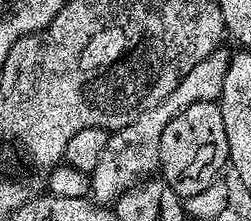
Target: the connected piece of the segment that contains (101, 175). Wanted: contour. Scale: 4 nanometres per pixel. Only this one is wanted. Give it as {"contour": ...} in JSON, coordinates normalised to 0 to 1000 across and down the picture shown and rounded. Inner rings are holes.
{"contour":[[[865,222],[845,249],[817,258],[817,276],[769,294],[769,312],[737,330],[705,403],[689,403],[689,421],[673,421],[657,457],[562,511],[546,548],[514,548],[514,566],[498,566],[478,593],[430,606],[418,692],[402,692],[402,729],[386,729],[386,747],[355,778],[363,819],[355,882],[375,914],[398,928],[454,923],[478,882],[494,882],[514,851],[542,842],[558,819],[582,814],[598,796],[586,787],[629,760],[641,602],[657,566],[673,566],[673,548],[689,548],[689,529],[705,529],[705,511],[721,511],[753,475],[861,462],[880,421],[880,385],[896,385],[896,312],[912,312],[916,271],[920,249],[908,235]]]}

